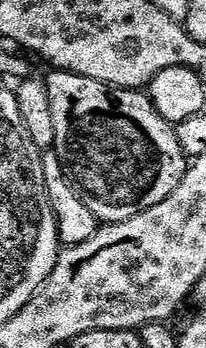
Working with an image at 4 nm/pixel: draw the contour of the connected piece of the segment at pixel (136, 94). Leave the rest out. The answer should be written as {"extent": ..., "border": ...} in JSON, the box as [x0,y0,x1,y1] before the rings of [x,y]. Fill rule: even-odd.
{"extent":[43,70,187,223],"border":[[[53,70],[43,78],[51,100],[51,117],[55,120],[53,150],[65,166],[65,175],[77,188],[77,194],[95,212],[102,223],[126,222],[155,204],[163,204],[185,179],[187,156],[177,139],[174,123],[163,120],[154,108],[148,93],[140,89],[126,90],[124,86],[108,86],[87,76],[66,70]]]}

